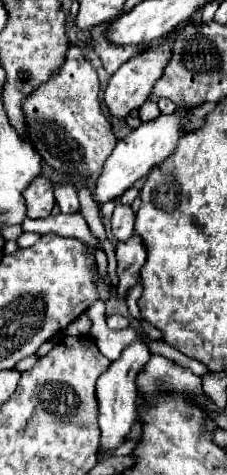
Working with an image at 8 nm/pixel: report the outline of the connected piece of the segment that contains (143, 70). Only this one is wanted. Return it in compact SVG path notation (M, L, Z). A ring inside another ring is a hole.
M173 36L165 38L159 46L155 48L149 48L145 50L145 54L133 58L133 60L127 60L109 80L109 86L103 94L103 102L107 104L111 116L117 116L117 118L125 118L129 116L131 110L137 110L143 106L143 102L149 98L149 92L153 90L153 84L161 78L161 72L165 68L165 64L169 62L169 52L171 52L171 46L173 46Z

